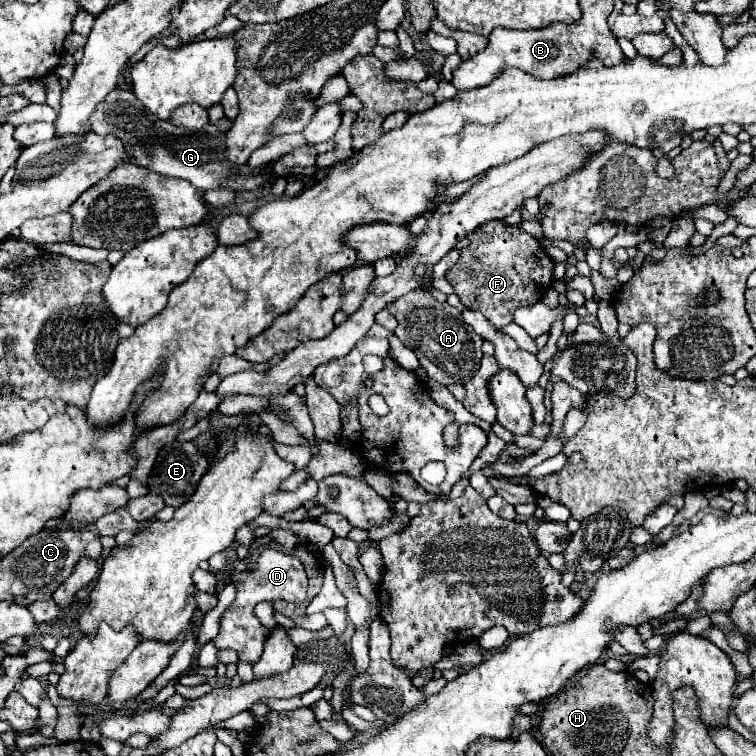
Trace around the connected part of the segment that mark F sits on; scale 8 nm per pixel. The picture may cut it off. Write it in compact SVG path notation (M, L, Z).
M491 220L469 234L471 244L459 250L457 264L445 274L461 304L469 310L485 314L493 326L505 328L513 322L513 314L521 306L531 306L551 286L553 260L539 246L539 240L515 226L507 226L503 220Z

